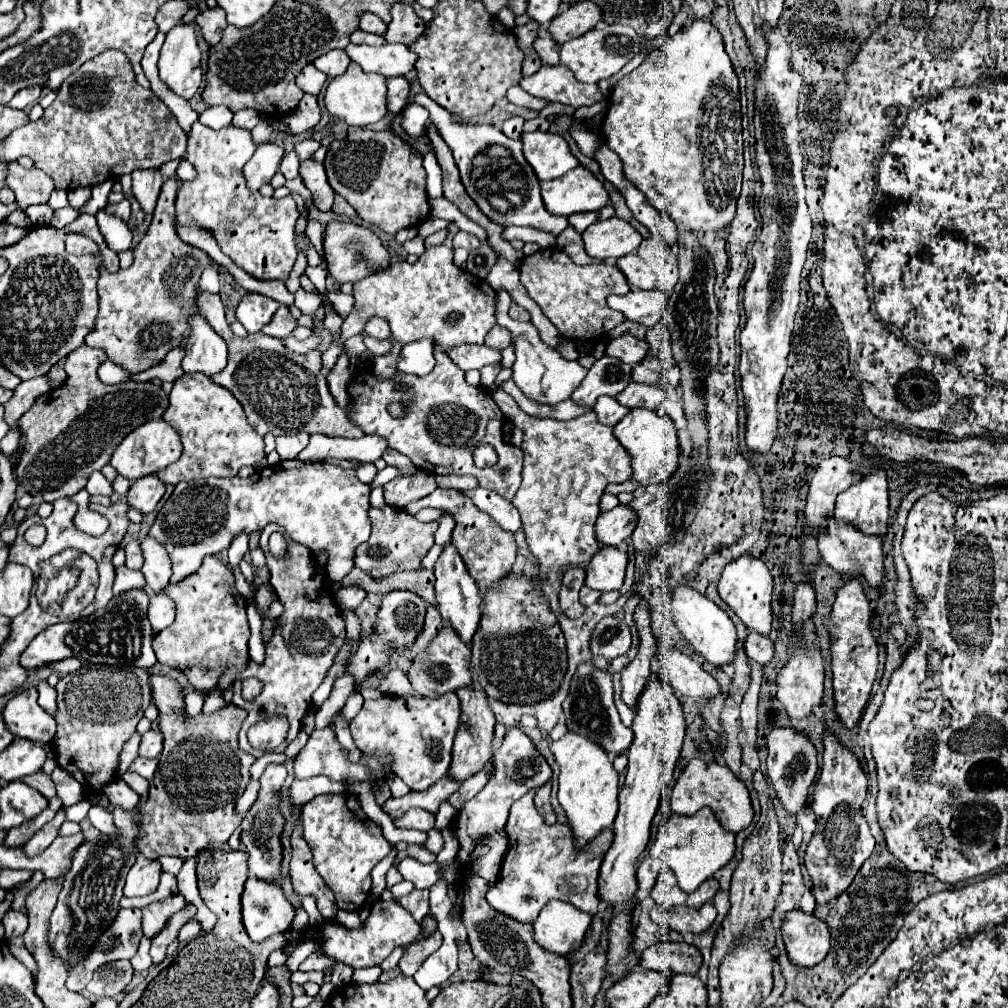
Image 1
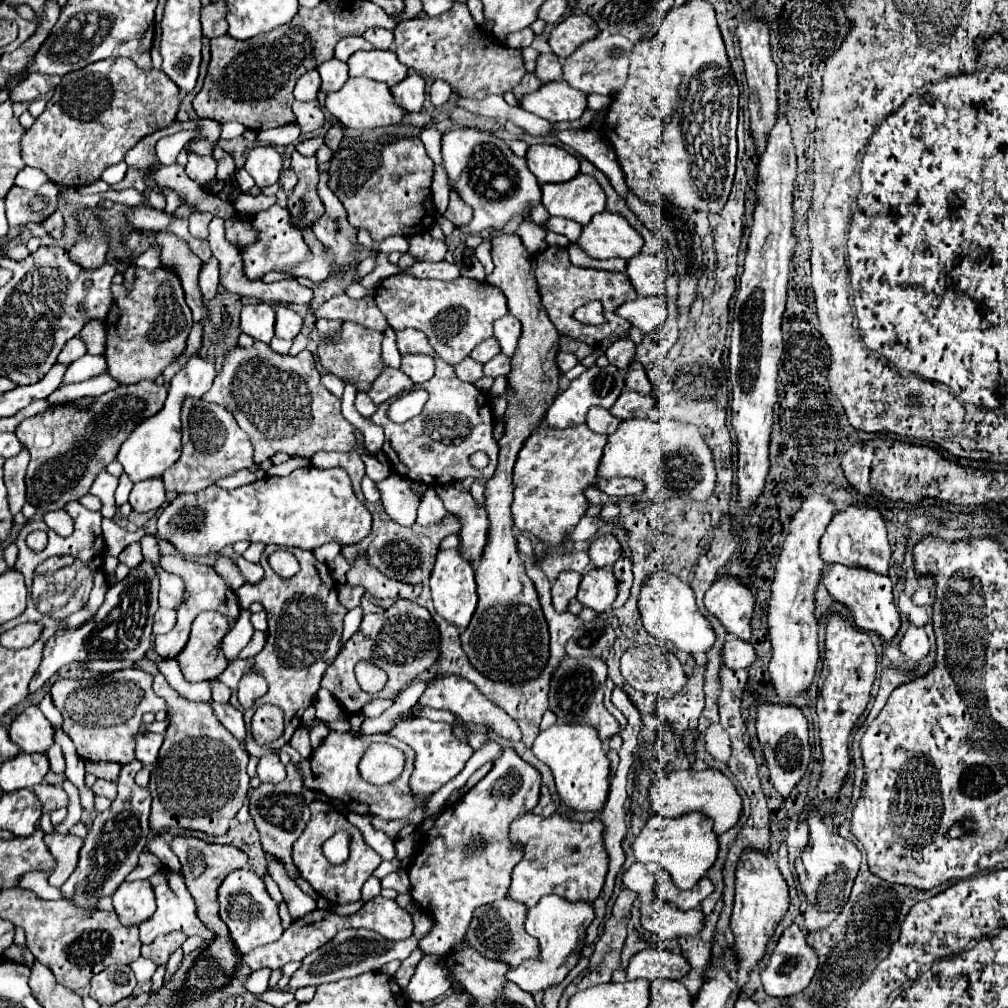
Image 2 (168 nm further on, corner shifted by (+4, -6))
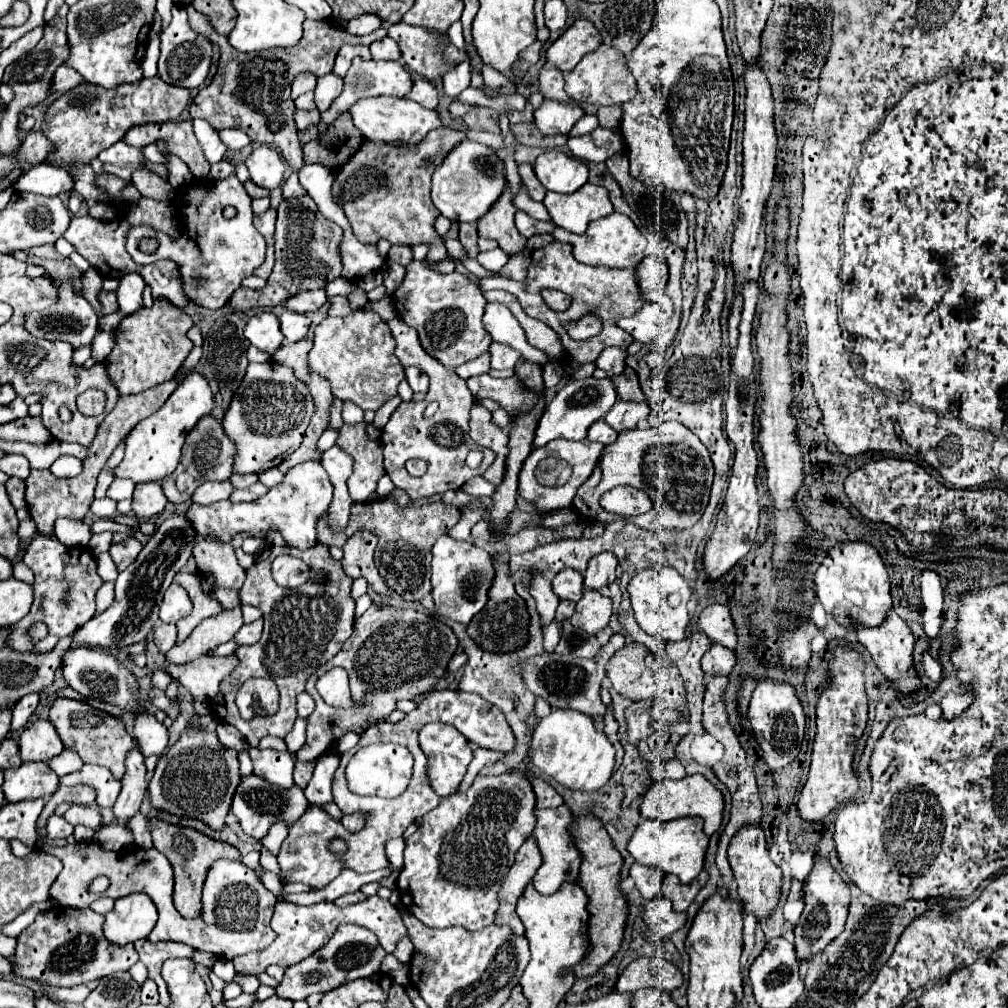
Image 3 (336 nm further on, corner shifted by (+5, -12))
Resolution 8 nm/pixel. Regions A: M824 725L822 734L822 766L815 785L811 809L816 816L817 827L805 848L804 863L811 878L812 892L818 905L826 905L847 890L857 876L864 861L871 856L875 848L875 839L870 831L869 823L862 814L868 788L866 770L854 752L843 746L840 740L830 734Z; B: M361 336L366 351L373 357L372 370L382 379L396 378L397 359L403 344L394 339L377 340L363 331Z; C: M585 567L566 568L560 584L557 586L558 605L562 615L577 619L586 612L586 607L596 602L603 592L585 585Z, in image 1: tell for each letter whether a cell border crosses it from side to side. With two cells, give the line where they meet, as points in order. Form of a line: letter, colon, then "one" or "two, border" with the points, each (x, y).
A: one
B: two, border (390, 339), (389, 350), (373, 357)
C: two, border (584, 584), (578, 592), (578, 598), (585, 607)

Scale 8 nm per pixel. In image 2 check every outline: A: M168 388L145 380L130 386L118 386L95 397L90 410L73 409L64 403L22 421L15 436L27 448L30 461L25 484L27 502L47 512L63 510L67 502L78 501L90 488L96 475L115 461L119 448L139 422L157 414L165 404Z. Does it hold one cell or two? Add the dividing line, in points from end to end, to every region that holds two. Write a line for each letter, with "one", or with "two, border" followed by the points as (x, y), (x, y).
A: one

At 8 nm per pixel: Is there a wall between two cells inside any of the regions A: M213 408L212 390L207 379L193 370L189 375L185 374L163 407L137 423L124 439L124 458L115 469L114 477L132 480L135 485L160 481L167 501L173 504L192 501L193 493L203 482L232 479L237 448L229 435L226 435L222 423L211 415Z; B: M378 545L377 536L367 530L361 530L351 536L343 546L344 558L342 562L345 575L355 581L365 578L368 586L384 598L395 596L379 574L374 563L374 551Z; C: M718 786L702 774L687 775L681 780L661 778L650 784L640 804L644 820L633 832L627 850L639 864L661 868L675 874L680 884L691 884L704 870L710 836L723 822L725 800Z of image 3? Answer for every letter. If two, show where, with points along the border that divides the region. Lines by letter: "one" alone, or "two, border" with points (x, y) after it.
A: two, border (210, 414), (203, 415), (185, 435), (176, 467), (160, 481)
B: one
C: two, border (646, 819), (667, 821), (676, 817), (697, 815), (703, 823), (703, 830), (709, 836)

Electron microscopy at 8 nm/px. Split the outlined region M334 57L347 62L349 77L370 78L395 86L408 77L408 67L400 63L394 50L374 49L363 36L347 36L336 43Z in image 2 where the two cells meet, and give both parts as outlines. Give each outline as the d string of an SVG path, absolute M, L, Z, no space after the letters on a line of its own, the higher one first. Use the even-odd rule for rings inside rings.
M347 36L336 43L334 57L337 60L347 62L354 52L372 49L374 49L374 45L364 39L363 36Z
M378 50L354 52L348 58L349 77L370 78L386 83L388 87L395 86L408 77L408 67L400 63L394 50Z

